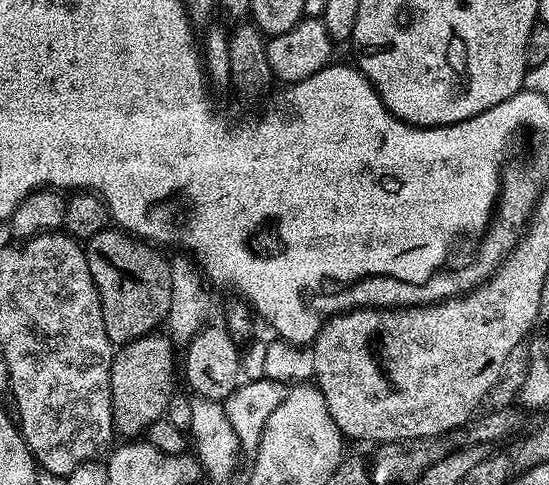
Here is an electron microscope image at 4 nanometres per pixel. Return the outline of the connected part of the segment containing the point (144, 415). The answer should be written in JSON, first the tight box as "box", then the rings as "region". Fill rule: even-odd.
{"box":[110,334,178,438],"region":[[[145,334],[129,344],[119,345],[112,358],[110,394],[112,395],[112,422],[117,433],[124,438],[136,438],[161,419],[172,401],[172,371],[177,371],[178,360],[172,357],[174,344],[167,335]]]}

